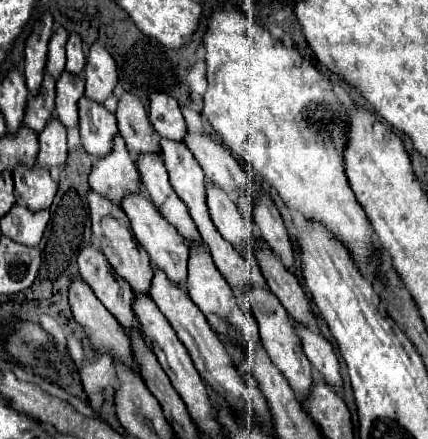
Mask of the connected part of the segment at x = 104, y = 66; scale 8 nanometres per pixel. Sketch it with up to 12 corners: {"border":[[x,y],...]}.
{"border":[[91,45],[85,97],[103,103],[119,81],[115,59]]}

